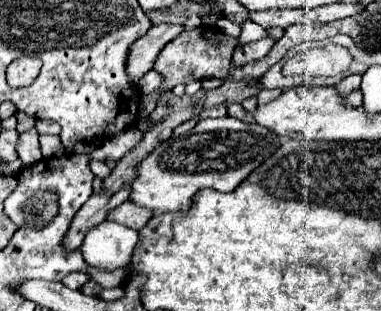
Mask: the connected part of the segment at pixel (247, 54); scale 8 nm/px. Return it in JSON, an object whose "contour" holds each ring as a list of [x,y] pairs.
{"contour":[[[266,37],[266,39],[260,39],[256,43],[248,43],[240,49],[236,49],[234,57],[232,57],[232,67],[244,67],[250,61],[262,59],[272,49],[272,45],[274,45],[274,39]]]}

